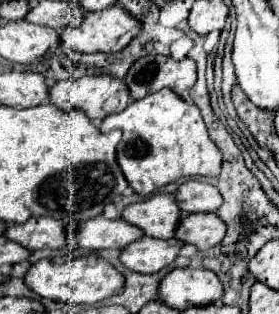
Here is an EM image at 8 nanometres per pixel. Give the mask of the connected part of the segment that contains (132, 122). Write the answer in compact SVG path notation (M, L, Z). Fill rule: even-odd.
M170 89L150 93L140 101L132 101L122 113L108 115L100 131L108 133L112 129L122 131L122 141L116 147L116 161L128 185L138 195L150 195L182 177L216 177L220 173L220 149L216 149L208 137L200 111Z

